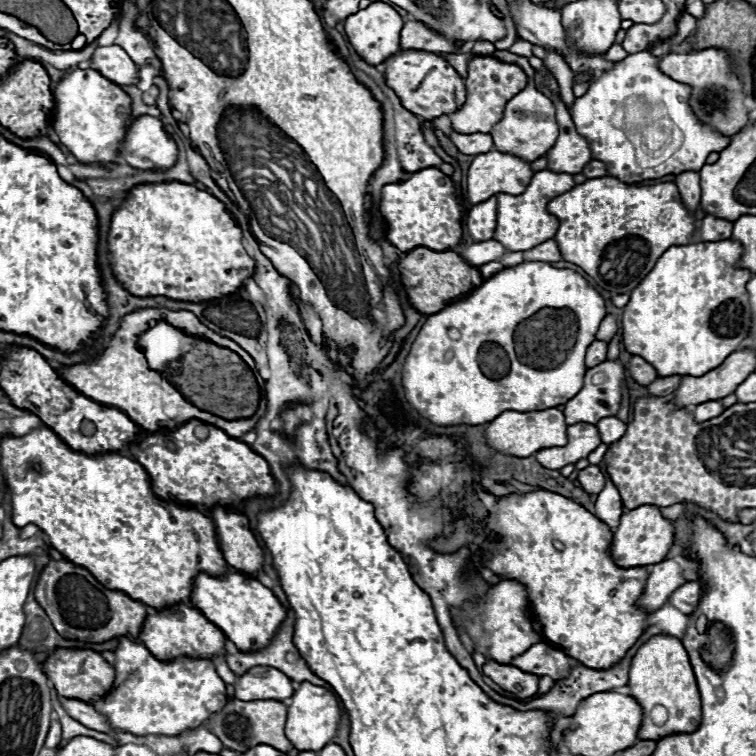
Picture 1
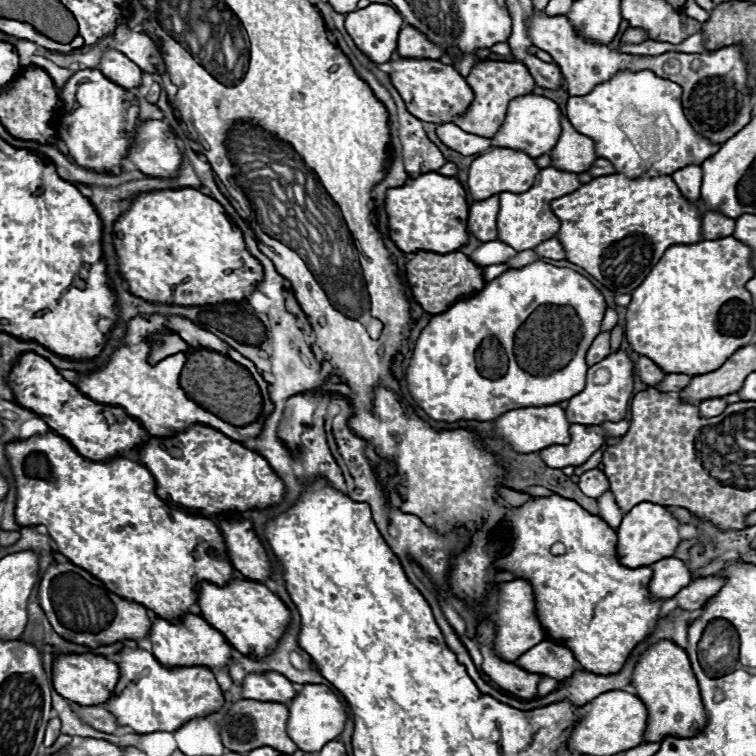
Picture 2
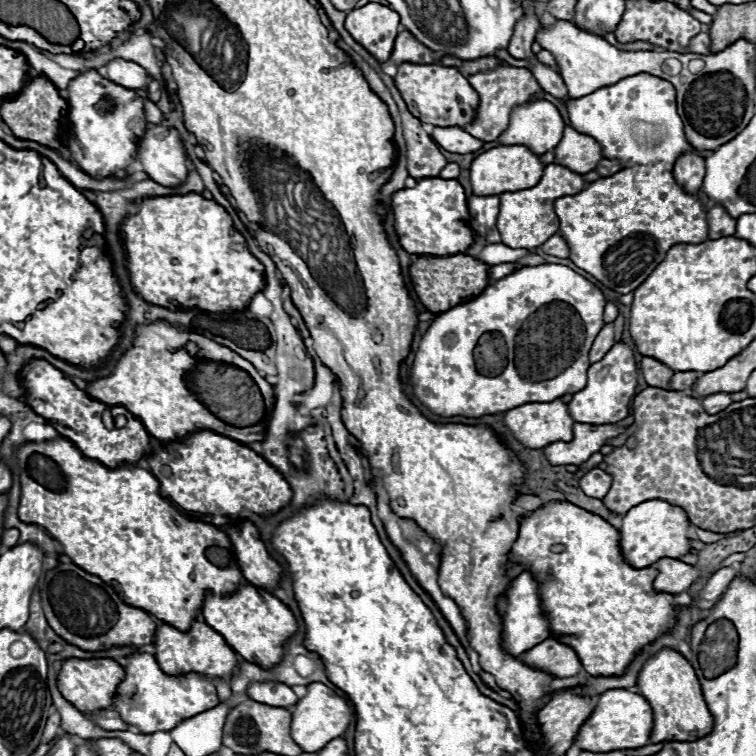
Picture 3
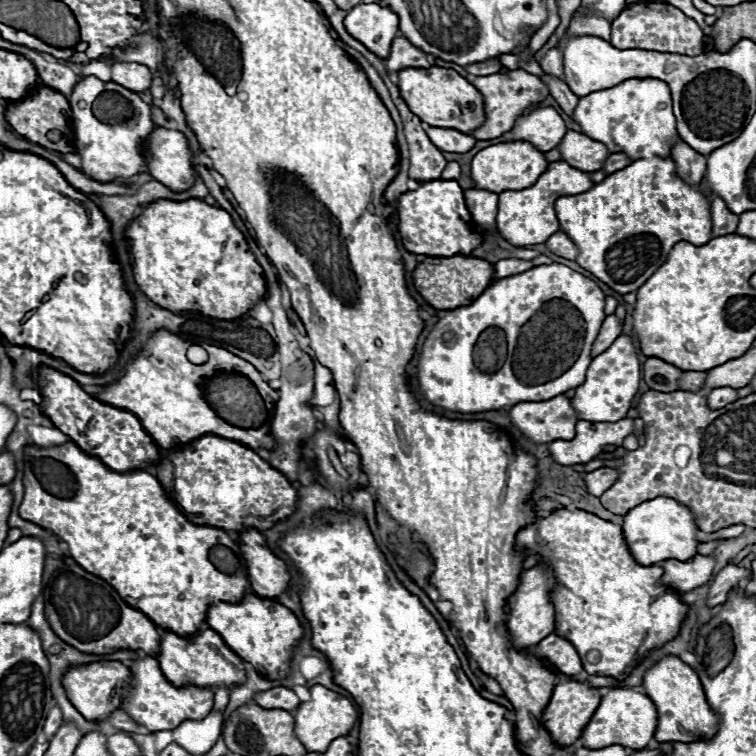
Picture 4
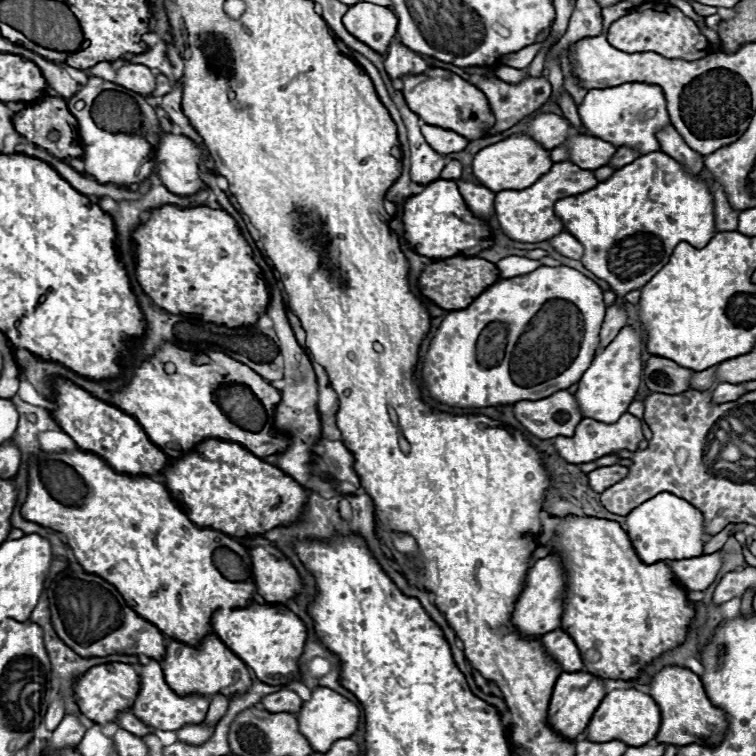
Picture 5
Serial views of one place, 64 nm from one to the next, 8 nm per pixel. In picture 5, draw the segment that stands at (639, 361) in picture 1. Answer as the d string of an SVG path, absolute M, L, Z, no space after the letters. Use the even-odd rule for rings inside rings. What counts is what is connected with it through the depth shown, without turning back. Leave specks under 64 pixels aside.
M652 356L644 368L646 386L652 392L662 392L662 394L682 394L690 390L692 376L694 370L682 368L676 362L662 356Z

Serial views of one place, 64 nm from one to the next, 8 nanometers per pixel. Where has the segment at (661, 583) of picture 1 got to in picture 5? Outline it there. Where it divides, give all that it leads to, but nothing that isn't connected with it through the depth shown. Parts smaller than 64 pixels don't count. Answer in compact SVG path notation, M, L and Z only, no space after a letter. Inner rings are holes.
M718 550L714 554L694 556L686 560L670 560L668 566L672 568L678 584L686 590L706 590L716 580L722 568L722 556L724 550Z

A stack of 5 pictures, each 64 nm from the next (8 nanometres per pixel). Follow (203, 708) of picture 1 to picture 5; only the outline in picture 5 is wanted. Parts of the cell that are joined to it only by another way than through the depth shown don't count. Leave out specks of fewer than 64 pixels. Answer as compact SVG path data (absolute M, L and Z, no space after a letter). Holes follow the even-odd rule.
M150 660L148 664L142 664L140 668L140 678L142 678L142 688L138 692L138 698L134 702L134 706L130 708L132 714L136 714L136 718L140 718L144 724L156 728L156 730L180 730L186 724L200 724L208 712L208 704L210 698L206 696L178 696L176 692L172 692L172 688L166 684L162 668L156 660Z

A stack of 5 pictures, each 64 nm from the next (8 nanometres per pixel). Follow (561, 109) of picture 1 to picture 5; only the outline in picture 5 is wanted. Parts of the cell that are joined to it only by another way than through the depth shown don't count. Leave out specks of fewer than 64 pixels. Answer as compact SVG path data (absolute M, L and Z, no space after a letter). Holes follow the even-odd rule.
M576 134L570 136L566 140L568 146L568 154L570 154L570 162L580 164L580 168L588 168L588 170L596 170L600 166L606 166L610 162L610 158L616 154L616 146L600 140L600 138L592 138L586 134Z

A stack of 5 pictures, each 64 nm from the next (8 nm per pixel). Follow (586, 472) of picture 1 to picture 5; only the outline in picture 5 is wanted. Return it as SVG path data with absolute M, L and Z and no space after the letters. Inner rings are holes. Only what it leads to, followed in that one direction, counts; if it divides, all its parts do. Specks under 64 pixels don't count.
M614 464L614 466L604 466L604 468L596 468L588 474L590 478L590 486L594 492L604 492L606 488L610 488L612 484L620 482L622 478L628 476L628 468Z

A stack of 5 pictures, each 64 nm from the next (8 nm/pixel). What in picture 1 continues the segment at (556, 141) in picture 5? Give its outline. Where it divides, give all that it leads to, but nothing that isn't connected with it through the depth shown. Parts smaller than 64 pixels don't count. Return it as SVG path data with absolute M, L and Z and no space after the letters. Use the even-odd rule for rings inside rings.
M530 82L530 86L524 92L508 100L504 108L504 118L490 132L492 138L494 132L496 132L496 148L500 148L500 152L516 152L516 156L524 156L524 160L534 162L536 158L544 156L552 148L552 144L556 144L558 138L556 106L548 96L544 96L534 88L534 82Z

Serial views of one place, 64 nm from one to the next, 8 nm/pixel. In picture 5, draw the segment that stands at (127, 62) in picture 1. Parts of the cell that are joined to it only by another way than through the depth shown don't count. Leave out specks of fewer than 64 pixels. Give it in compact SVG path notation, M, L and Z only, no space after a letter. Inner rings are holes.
M124 64L116 70L116 82L124 88L132 88L142 96L152 96L156 90L156 76L142 64Z

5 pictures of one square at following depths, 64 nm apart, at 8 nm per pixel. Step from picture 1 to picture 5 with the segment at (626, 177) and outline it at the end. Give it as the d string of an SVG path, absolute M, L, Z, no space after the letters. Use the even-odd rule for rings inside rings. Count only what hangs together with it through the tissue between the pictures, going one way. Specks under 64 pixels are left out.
M640 82L588 90L582 104L578 106L578 114L582 118L584 128L592 132L592 136L612 142L616 146L632 144L632 148L640 148L642 154L660 150L654 132L670 124L670 118L666 112L666 98L660 86L640 84Z

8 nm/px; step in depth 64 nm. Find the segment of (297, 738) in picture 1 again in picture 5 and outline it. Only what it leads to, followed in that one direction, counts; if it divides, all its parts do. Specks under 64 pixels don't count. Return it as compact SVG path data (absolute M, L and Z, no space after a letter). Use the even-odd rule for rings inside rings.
M314 688L312 692L312 698L308 702L304 702L302 710L296 714L298 716L298 724L300 724L300 732L308 738L310 746L316 750L316 752L328 752L330 746L336 742L336 740L342 740L342 738L348 738L352 736L356 730L358 730L358 722L360 722L360 708L350 702L346 696L330 690L330 688Z

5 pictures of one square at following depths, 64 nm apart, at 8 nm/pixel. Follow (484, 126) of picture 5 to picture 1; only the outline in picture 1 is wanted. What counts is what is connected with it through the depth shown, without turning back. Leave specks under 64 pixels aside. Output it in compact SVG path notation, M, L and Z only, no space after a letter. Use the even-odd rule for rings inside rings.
M396 52L386 62L386 84L398 94L402 106L426 122L440 118L444 114L454 114L466 102L466 86L458 72L440 56L428 52Z

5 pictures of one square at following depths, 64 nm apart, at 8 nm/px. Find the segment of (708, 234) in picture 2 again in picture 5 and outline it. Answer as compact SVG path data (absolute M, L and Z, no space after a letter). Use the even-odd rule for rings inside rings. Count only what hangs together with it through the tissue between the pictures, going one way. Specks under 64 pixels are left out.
M716 188L714 192L714 206L716 206L716 230L718 232L732 232L738 226L738 210L734 210L726 198L724 188Z

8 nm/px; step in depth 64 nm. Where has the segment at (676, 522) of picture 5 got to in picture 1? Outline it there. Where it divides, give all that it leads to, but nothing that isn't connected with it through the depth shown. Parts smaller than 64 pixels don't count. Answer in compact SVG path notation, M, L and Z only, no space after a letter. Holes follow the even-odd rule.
M644 504L634 510L628 510L620 518L620 526L614 530L614 540L612 540L612 558L618 566L622 568L634 568L634 566L648 566L648 564L658 564L660 560L666 558L668 550L674 544L674 526L670 520L662 516L662 512L652 506Z

